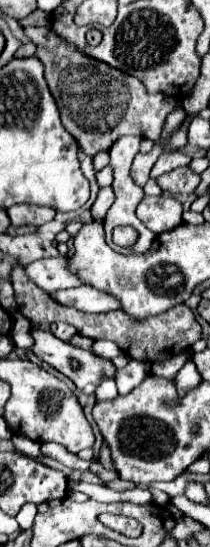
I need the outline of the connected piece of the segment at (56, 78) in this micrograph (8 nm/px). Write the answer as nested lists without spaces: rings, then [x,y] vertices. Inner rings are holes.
[[[26,28],[26,36],[38,46],[36,56],[44,64],[44,76],[48,88],[60,108],[64,128],[74,136],[84,154],[96,156],[98,152],[110,150],[112,144],[126,136],[140,136],[158,140],[166,122],[166,116],[176,108],[176,100],[150,94],[144,84],[104,62],[96,62],[72,44],[66,44],[50,28]]]

